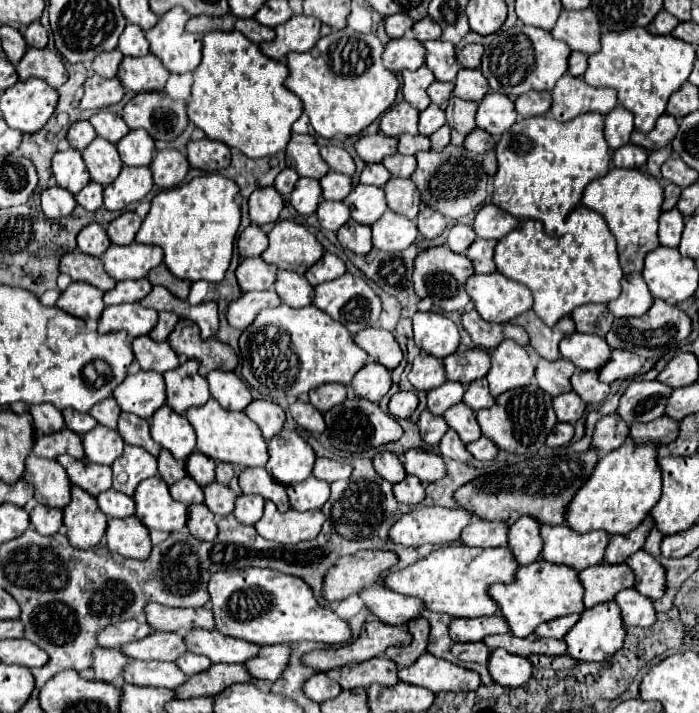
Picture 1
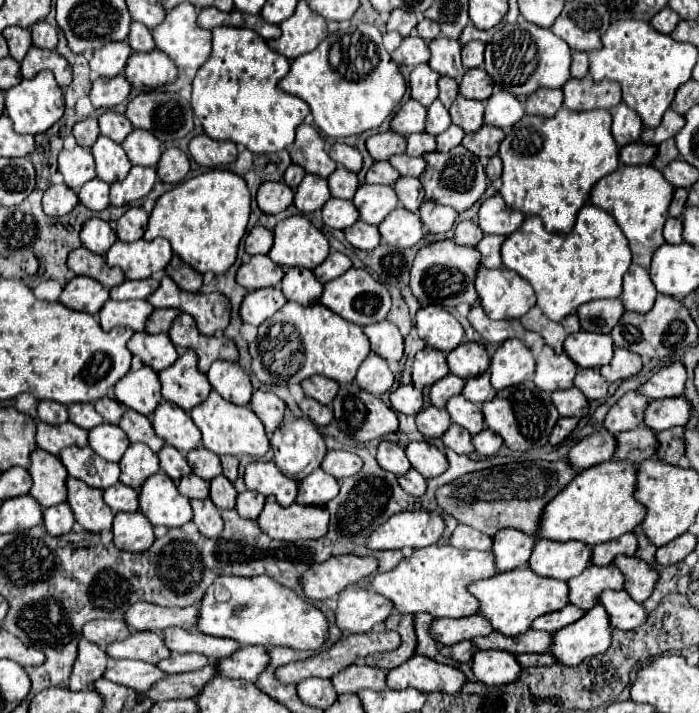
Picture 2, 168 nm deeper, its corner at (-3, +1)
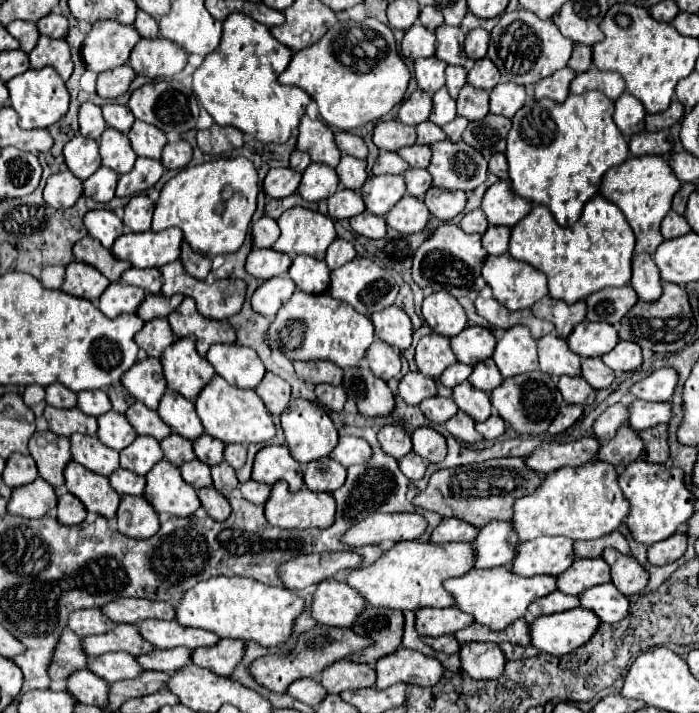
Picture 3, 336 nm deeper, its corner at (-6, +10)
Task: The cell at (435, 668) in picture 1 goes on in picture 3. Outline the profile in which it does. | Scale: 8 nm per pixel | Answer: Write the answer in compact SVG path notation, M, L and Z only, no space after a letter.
M399 647L397 651L381 657L381 661L375 663L375 671L375 689L387 689L393 683L431 687L443 677L443 667L437 659L405 647Z

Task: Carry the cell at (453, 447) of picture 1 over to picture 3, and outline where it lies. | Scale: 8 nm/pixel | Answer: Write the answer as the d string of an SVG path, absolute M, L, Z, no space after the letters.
M459 411L457 415L453 415L453 417L445 423L445 429L447 429L453 437L457 437L457 439L461 439L461 441L465 441L465 443L475 443L475 441L481 441L481 439L483 439L481 433L475 431L475 421L473 421L473 417L469 417L465 411Z

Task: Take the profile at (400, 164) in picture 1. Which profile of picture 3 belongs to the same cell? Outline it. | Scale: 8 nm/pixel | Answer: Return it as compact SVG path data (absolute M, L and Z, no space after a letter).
M411 145L411 147L403 147L397 151L411 167L427 167L431 161L431 149L427 145Z

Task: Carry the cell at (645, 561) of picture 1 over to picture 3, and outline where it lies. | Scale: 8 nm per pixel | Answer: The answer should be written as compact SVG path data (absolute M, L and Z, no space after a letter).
M605 549L601 559L605 559L611 567L611 583L623 593L623 595L635 595L647 585L647 571L637 563L631 555L621 555L615 549Z

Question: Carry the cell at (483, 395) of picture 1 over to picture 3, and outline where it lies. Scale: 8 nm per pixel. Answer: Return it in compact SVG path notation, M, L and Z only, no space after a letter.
M485 359L473 367L473 373L469 377L469 383L485 393L491 393L497 385L501 385L503 377L495 365L493 359Z

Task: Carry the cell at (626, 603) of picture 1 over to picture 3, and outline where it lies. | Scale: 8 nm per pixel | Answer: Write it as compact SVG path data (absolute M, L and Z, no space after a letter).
M613 583L585 589L585 593L579 595L579 601L581 607L593 609L601 623L617 623L629 615L629 599L619 593Z

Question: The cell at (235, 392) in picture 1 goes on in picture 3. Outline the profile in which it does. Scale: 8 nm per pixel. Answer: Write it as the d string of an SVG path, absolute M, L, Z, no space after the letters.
M237 343L213 345L207 351L207 361L229 385L241 389L255 389L265 375L265 365L257 351Z

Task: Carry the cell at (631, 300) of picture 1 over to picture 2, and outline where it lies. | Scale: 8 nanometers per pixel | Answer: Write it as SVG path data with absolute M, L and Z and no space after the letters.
M636 264L624 274L624 292L622 304L628 312L648 312L656 300L656 288L648 276L648 272Z

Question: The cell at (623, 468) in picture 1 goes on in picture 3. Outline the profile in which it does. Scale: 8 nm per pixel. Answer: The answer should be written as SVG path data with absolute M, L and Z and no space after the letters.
M589 461L577 469L561 467L549 473L543 483L513 505L513 531L519 541L531 541L541 535L563 535L573 541L599 539L615 531L629 513L629 501L623 497L617 471L603 461Z

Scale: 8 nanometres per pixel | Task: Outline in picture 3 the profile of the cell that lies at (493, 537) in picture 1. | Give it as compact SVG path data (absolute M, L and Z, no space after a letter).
M443 519L431 533L431 543L449 543L449 541L465 541L471 543L477 535L477 529L459 519Z

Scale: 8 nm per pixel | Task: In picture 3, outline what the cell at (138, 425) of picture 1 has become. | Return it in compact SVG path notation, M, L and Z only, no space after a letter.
M137 401L133 407L127 409L125 417L127 417L129 423L135 427L135 431L137 431L137 429L143 429L141 435L151 435L151 437L155 437L157 441L163 441L167 435L171 435L169 425L165 425L165 423L161 421L159 413L147 409L147 407L141 405L139 401Z

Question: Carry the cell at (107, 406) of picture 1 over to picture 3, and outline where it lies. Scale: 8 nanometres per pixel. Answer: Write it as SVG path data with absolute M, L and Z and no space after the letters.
M111 385L107 389L107 395L109 395L109 399L113 403L113 409L117 413L125 413L135 403L135 397L129 391L125 391L123 385Z

